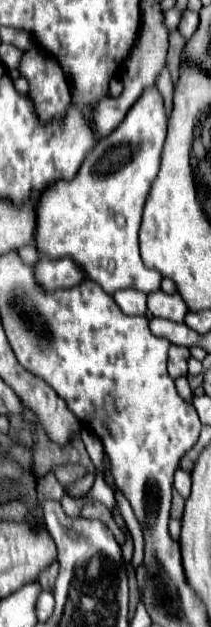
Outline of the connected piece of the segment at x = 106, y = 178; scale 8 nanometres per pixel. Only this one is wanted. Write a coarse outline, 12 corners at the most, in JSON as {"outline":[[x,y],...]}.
{"outline":[[149,89],[35,205],[39,255],[107,293],[161,289],[139,255],[167,115]]}

